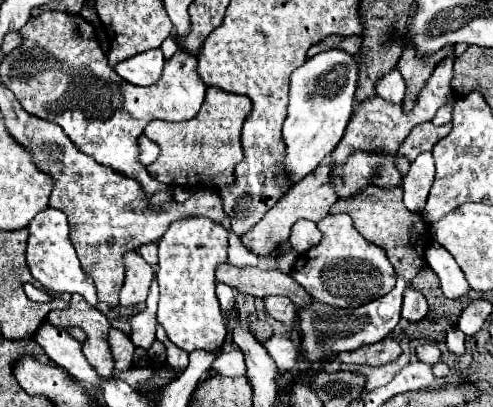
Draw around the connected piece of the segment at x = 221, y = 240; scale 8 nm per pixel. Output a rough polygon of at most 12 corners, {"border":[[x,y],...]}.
{"border":[[173,222],[159,242],[157,320],[185,352],[227,326],[215,266],[227,228]]}

